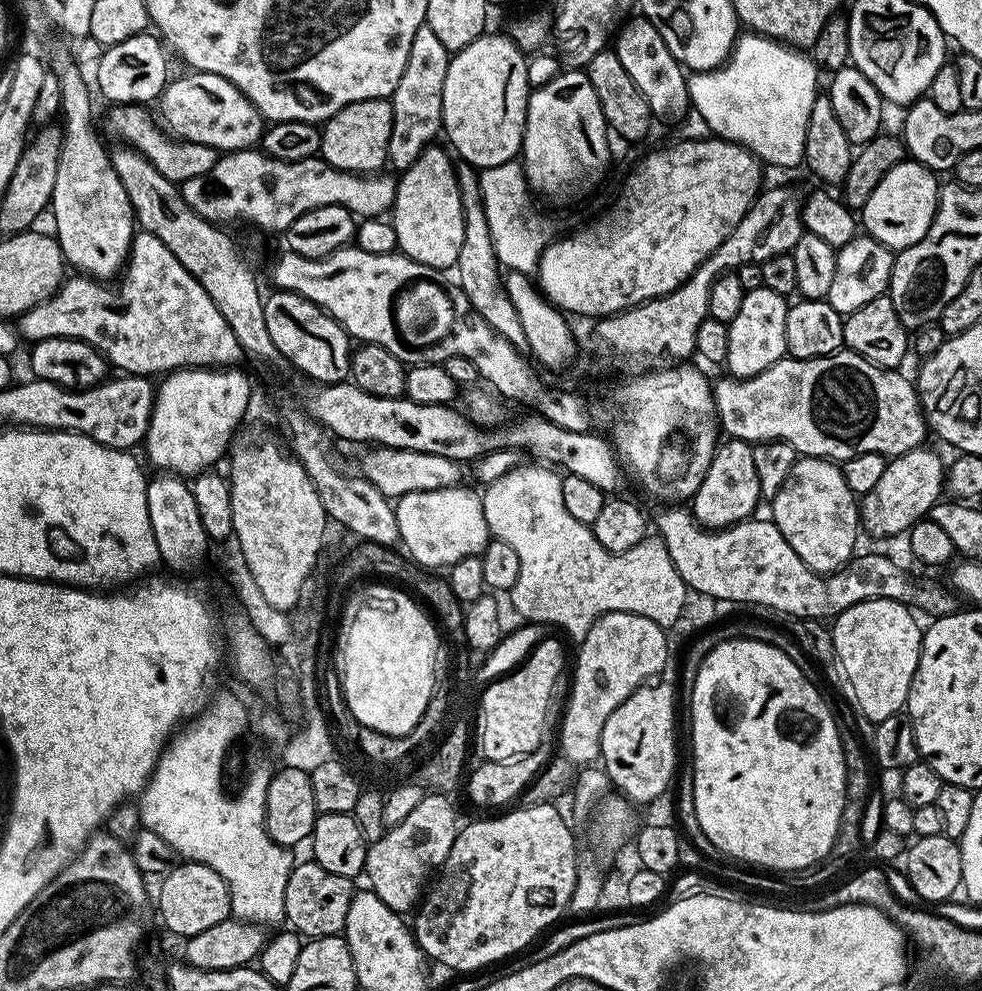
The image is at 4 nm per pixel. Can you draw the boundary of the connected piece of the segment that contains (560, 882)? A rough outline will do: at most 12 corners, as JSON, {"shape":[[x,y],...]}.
{"shape":[[556,804],[457,831],[414,912],[460,974],[568,912],[578,843]]}

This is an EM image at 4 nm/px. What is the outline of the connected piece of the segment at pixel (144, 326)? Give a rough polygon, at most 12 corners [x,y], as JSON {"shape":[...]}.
{"shape":[[162,238],[115,281],[72,274],[18,317],[155,377],[239,365],[234,330]]}

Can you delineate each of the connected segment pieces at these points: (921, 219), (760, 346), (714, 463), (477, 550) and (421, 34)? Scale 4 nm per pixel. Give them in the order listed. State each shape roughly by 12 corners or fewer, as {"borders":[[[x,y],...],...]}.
{"borders":[[[905,158],[864,203],[863,231],[893,250],[930,230],[941,185]],[[744,293],[724,364],[737,380],[785,359],[783,295]],[[725,439],[690,501],[703,527],[729,528],[761,503],[753,445]],[[465,486],[398,500],[407,555],[428,570],[488,545],[481,493]],[[419,28],[390,97],[388,164],[406,171],[441,135],[450,54]]]}

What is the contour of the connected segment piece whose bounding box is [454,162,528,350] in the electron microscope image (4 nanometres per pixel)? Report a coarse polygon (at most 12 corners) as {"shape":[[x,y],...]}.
{"shape":[[457,163],[462,251],[455,279],[470,306],[515,348],[527,349],[477,169]]}

